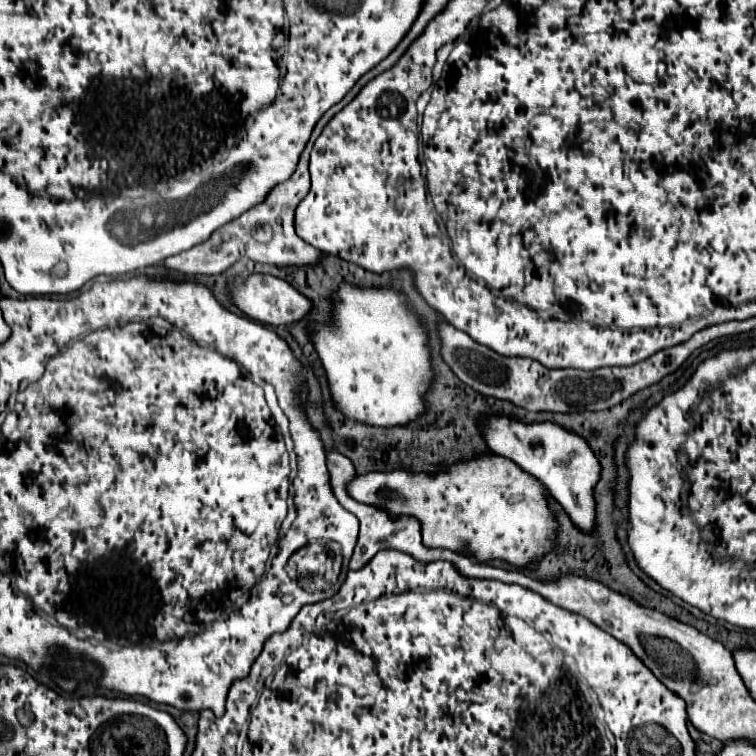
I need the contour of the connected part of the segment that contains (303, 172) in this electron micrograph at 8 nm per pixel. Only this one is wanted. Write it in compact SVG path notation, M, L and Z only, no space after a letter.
M334 105L334 109L330 109L330 113L326 113L326 117L322 117L322 121L318 121L318 125L314 127L314 133L306 145L306 149L302 151L298 169L294 171L294 175L276 185L276 189L266 197L266 201L262 201L262 205L256 205L254 209L246 211L242 217L238 217L236 221L220 227L218 231L212 233L212 237L188 251L182 251L178 255L172 255L164 261L164 265L168 269L180 271L184 275L218 275L222 271L226 271L228 267L232 267L240 257L248 257L256 263L270 263L270 265L284 265L284 267L314 267L322 261L324 253L318 251L316 247L312 247L310 243L302 241L296 231L294 231L294 211L298 207L298 203L308 195L311 187L310 173L308 173L308 155L312 151L312 145L316 141L316 137L322 133L324 125L338 113L338 105Z

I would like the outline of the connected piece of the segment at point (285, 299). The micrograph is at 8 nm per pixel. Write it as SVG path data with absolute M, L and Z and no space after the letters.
M250 275L246 279L244 285L232 285L230 289L232 299L236 303L236 307L240 311L244 311L250 319L256 319L260 323L266 325L294 325L298 323L302 317L306 317L312 311L312 301L308 297L304 297L298 289L294 289L290 283L286 283L284 279L272 277L272 275Z

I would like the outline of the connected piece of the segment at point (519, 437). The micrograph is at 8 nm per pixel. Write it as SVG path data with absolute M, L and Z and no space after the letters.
M490 417L490 421L486 421L484 441L494 453L512 459L526 473L538 477L584 535L596 531L594 487L600 481L602 467L582 435L550 421L524 423L516 417Z

